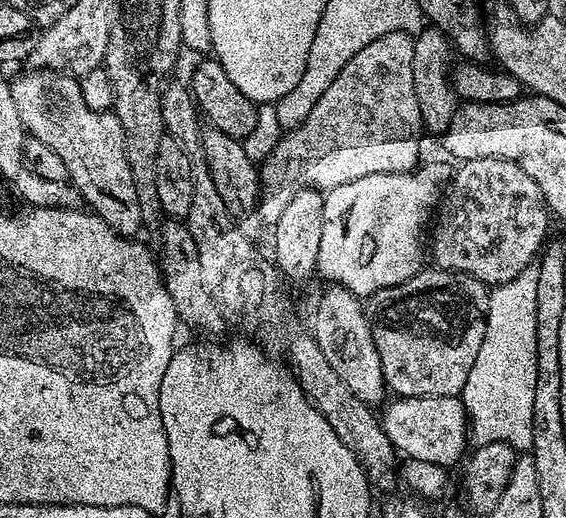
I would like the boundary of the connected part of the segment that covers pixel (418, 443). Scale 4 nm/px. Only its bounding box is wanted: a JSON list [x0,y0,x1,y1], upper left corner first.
[382,396,470,466]

